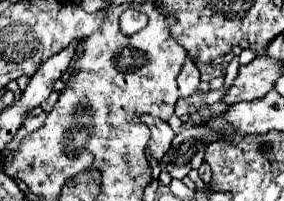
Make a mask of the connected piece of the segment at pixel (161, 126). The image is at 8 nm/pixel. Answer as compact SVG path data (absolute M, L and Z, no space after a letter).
M142 116L142 122L146 122L146 126L150 128L150 134L152 134L148 148L152 150L152 156L160 162L162 156L170 150L174 132L164 120L158 120L158 118L152 118L152 116Z

